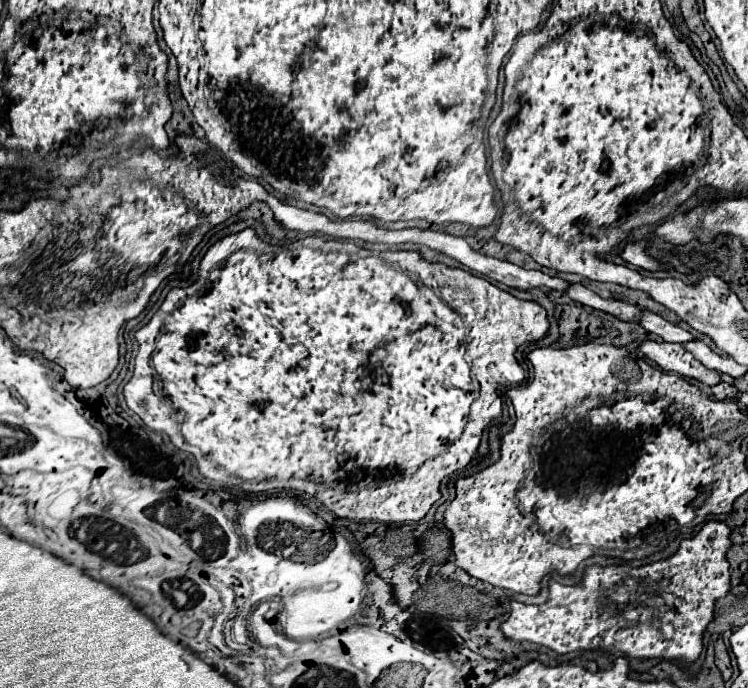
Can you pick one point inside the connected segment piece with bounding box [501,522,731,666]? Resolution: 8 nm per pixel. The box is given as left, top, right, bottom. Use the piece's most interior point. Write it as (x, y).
(574, 618)

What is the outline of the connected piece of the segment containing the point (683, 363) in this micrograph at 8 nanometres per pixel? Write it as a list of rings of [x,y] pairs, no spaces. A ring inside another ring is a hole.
[[[643,342],[639,352],[647,356],[649,360],[657,362],[661,370],[675,372],[685,378],[695,378],[707,386],[715,386],[721,382],[721,372],[705,368],[699,360],[693,358],[691,352],[687,352],[679,344],[667,344],[667,342]]]

